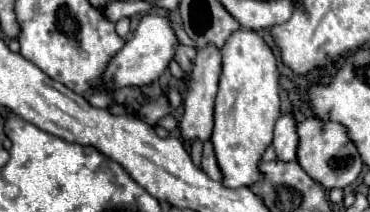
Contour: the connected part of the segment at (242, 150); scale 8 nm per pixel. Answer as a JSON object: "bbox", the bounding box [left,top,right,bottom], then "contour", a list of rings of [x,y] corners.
{"bbox":[211,29,279,189],"contour":[[[237,29],[221,47],[223,73],[219,77],[219,93],[215,99],[215,129],[211,143],[217,163],[223,171],[223,183],[231,189],[251,185],[261,179],[257,169],[261,155],[273,139],[279,109],[279,71],[277,59],[261,35],[249,29]]]}

